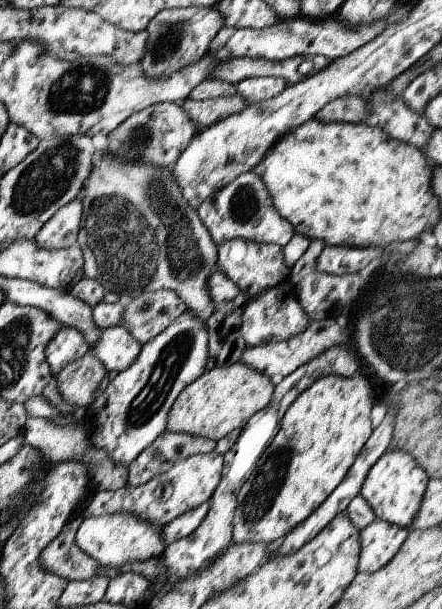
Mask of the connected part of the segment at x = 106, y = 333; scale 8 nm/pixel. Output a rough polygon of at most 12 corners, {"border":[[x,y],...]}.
{"border":[[121,325],[101,329],[89,351],[123,372],[141,347]]}

